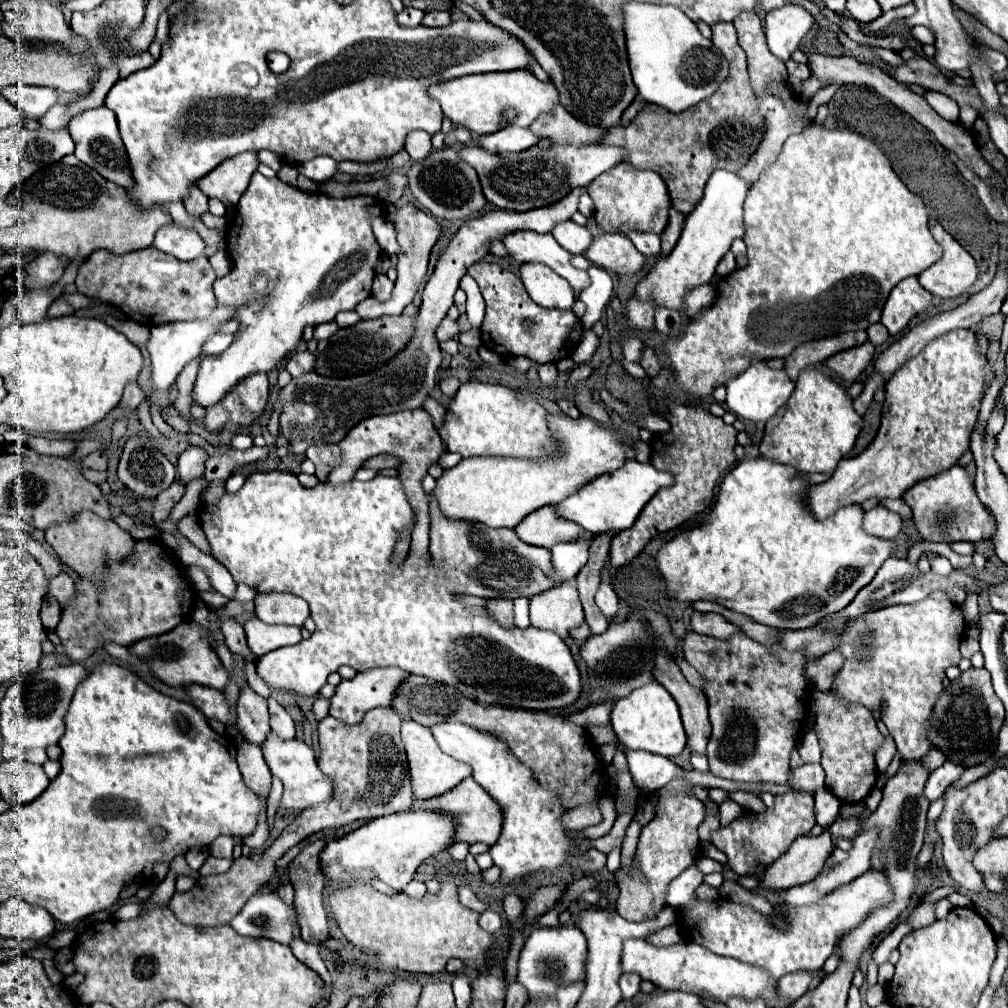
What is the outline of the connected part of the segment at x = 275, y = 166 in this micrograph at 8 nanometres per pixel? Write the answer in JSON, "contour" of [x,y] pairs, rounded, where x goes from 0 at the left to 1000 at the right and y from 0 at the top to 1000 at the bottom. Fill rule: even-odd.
{"contour":[[[256,149],[256,159],[260,161],[260,163],[264,163],[264,165],[268,165],[270,169],[278,169],[278,165],[280,165],[280,159],[272,153],[272,151],[268,151],[268,149]]]}

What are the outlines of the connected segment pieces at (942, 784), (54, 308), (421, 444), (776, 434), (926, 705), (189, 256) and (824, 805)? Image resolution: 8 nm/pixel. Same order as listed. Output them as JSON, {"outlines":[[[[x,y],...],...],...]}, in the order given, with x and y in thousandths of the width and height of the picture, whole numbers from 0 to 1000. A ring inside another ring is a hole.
{"outlines":[[[[938,754],[933,762],[929,762],[929,764],[923,768],[923,772],[921,772],[919,780],[917,780],[917,790],[919,790],[919,794],[921,794],[921,796],[931,794],[931,792],[935,790],[935,786],[938,784],[938,780],[944,778],[944,776],[948,776],[954,768],[956,768],[956,760],[944,758],[942,754]]],[[[58,296],[58,298],[54,298],[54,300],[50,302],[50,306],[48,306],[48,315],[67,313],[67,312],[71,312],[71,310],[73,310],[73,306],[71,306],[69,302],[65,302],[62,296]]],[[[413,405],[413,407],[397,407],[391,411],[367,413],[367,415],[359,417],[357,421],[353,421],[353,425],[349,425],[345,429],[345,433],[341,433],[341,437],[337,437],[337,444],[339,444],[339,458],[337,458],[337,462],[333,462],[327,468],[327,472],[325,472],[327,480],[339,480],[339,478],[349,476],[351,468],[359,462],[359,458],[369,452],[387,450],[397,456],[395,472],[401,482],[401,490],[405,492],[405,498],[413,510],[407,546],[413,548],[415,552],[423,552],[425,550],[427,514],[425,514],[425,490],[419,486],[419,474],[423,472],[425,464],[435,458],[437,450],[440,448],[440,440],[429,421],[427,411],[421,405]]],[[[800,365],[790,377],[790,385],[782,395],[782,401],[762,417],[754,450],[766,458],[774,458],[796,468],[825,470],[831,456],[845,446],[853,427],[855,413],[847,409],[845,395],[839,385],[813,367]]],[[[915,595],[909,599],[891,599],[859,607],[857,611],[849,611],[849,615],[841,615],[837,627],[833,627],[833,635],[827,645],[837,651],[837,659],[827,671],[823,685],[843,700],[855,698],[861,704],[873,702],[875,716],[887,732],[895,754],[913,754],[925,742],[925,738],[921,738],[917,718],[923,714],[925,702],[935,687],[937,665],[940,661],[950,661],[954,653],[950,645],[954,633],[956,613],[952,609],[952,603],[948,599],[944,601],[942,595]]],[[[175,222],[163,224],[153,236],[153,244],[177,258],[192,258],[200,254],[204,242],[192,228],[183,228]]],[[[819,782],[812,784],[808,790],[810,798],[808,798],[808,810],[810,810],[810,817],[813,819],[823,819],[829,812],[831,812],[831,802],[833,802],[833,794]]]]}

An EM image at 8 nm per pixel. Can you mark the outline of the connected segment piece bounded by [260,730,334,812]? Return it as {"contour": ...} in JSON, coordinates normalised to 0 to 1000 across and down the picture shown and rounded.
{"contour":[[[268,724],[266,734],[258,742],[260,742],[262,754],[264,754],[270,770],[278,772],[278,776],[282,778],[282,790],[278,794],[278,802],[300,806],[302,802],[308,802],[312,798],[327,794],[331,778],[323,768],[317,766],[317,762],[313,758],[313,752],[312,752],[312,744],[304,736],[294,734],[294,732],[282,734],[274,726]]]}

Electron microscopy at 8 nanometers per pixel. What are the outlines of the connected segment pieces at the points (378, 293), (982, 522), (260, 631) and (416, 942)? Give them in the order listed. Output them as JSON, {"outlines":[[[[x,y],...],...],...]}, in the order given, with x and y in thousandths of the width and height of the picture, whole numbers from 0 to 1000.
{"outlines":[[[[375,272],[369,284],[369,294],[373,298],[385,298],[389,294],[389,286],[391,286],[391,280],[387,280],[381,272]]],[[[944,462],[933,472],[925,472],[921,476],[915,476],[913,480],[907,480],[897,488],[895,494],[907,510],[909,526],[921,538],[972,538],[980,536],[988,526],[986,514],[980,510],[980,504],[970,496],[966,480],[962,478],[962,468],[956,462]]],[[[250,611],[242,619],[242,627],[244,627],[246,643],[254,651],[262,651],[262,649],[266,649],[266,647],[270,647],[274,643],[290,641],[290,639],[296,639],[300,635],[300,629],[298,629],[296,621],[264,619],[264,617],[256,615],[254,611]]],[[[446,875],[438,877],[437,887],[423,887],[421,891],[407,891],[399,885],[383,889],[367,877],[355,877],[327,887],[327,899],[347,937],[375,944],[375,950],[365,950],[367,958],[381,956],[429,966],[438,964],[446,950],[456,950],[462,958],[480,960],[480,944],[490,937],[490,929],[474,919],[474,905],[454,895],[452,879]]]]}

